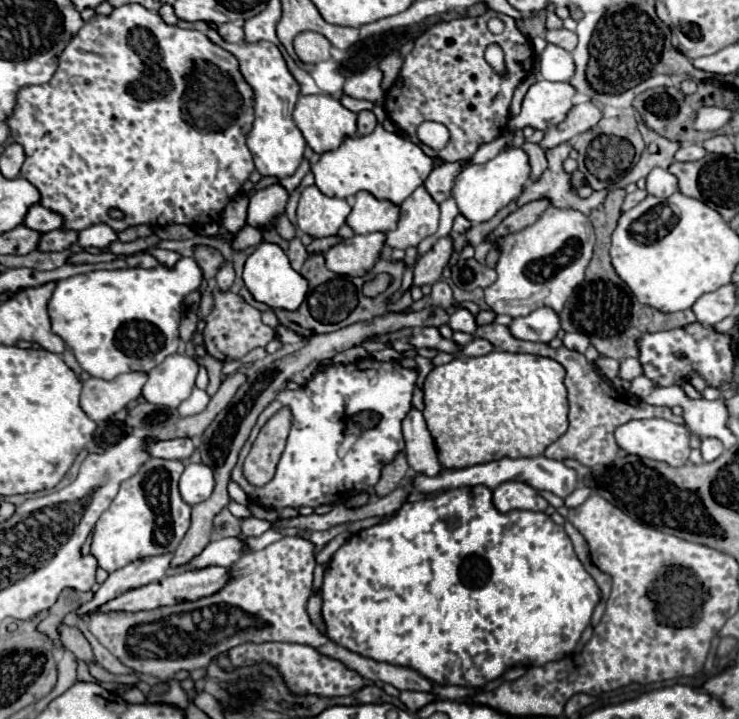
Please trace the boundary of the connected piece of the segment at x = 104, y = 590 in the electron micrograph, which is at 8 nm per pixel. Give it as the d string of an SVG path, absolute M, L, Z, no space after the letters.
M163 553L161 557L143 557L141 561L133 561L125 567L113 571L105 579L105 583L95 591L95 597L89 603L81 605L77 615L87 619L99 605L107 603L109 599L115 599L129 589L143 587L143 585L149 585L153 581L161 581L161 577L167 575L171 557L173 557L171 553Z

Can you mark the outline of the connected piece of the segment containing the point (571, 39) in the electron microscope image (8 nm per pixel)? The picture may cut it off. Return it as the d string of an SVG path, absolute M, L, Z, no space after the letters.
M557 29L557 31L547 31L545 39L553 45L563 47L565 51L573 51L577 47L577 33L569 29Z

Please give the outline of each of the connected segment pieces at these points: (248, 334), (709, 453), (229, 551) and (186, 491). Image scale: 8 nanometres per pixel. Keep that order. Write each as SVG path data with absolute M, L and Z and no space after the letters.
M219 289L213 291L215 295L215 309L211 315L205 319L205 351L219 359L219 361L233 361L233 359L243 359L249 351L257 347L265 347L269 341L275 339L275 333L271 327L261 323L261 313L245 303L245 299L237 293L221 293Z
M713 437L701 439L701 453L703 453L703 461L713 461L723 453L723 445Z
M229 537L229 539L213 539L201 555L197 555L193 561L191 561L191 567L195 569L201 569L201 567L209 567L209 565L233 565L235 561L239 561L239 557L243 555L241 553L241 547L243 543L235 537Z
M189 463L179 481L181 497L189 505L197 505L205 501L213 493L213 487L215 487L213 469L209 469L209 465L205 463Z

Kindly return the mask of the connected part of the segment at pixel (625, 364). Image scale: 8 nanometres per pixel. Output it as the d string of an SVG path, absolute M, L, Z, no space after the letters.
M625 359L625 361L621 361L621 371L619 371L619 375L623 377L623 379L635 379L635 377L639 377L639 375L643 375L641 373L641 363L637 361L637 359Z

